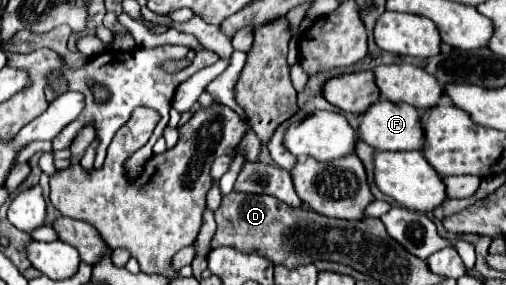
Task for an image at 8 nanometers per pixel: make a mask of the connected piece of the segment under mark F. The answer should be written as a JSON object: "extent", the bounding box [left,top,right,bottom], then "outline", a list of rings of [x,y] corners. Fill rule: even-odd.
{"extent":[360,100,422,150],"outline":[[[386,100],[374,102],[362,116],[360,116],[360,140],[370,144],[376,150],[420,150],[422,148],[422,126],[420,126],[420,112],[410,104],[394,104]]]}

